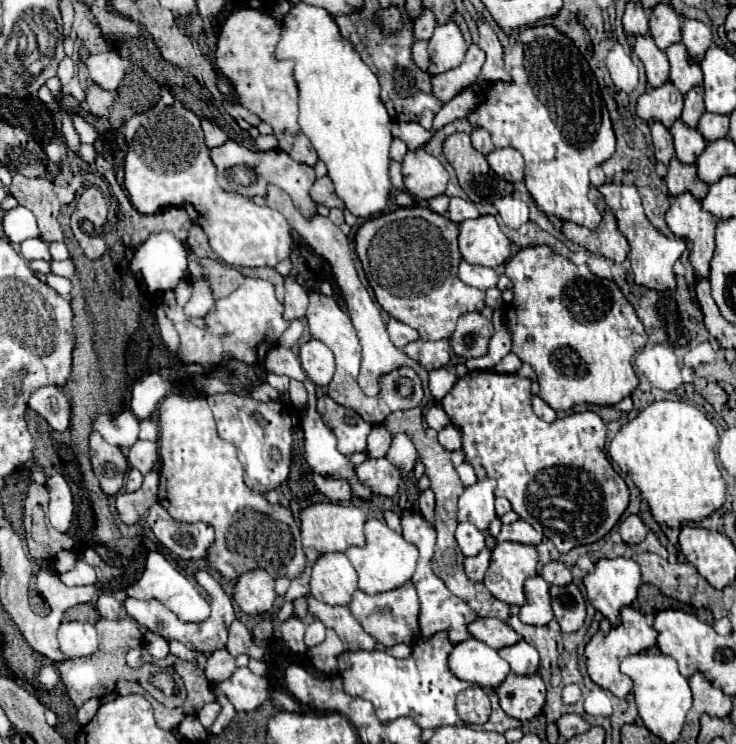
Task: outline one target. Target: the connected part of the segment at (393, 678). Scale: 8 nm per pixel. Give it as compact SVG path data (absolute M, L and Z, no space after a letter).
M435 634L429 642L419 644L409 658L393 658L381 650L373 650L373 652L343 652L339 656L339 674L343 676L343 684L347 694L351 696L359 696L363 700L369 700L375 706L375 714L381 720L381 724L389 724L395 718L407 716L413 718L413 722L421 728L439 728L439 726L465 726L465 722L457 716L455 710L455 696L459 694L459 690L465 690L469 684L459 680L457 676L451 674L449 666L447 666L447 656L453 650L453 644L449 642L447 634Z

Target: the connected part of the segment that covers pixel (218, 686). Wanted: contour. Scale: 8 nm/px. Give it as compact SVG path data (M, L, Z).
M237 668L233 676L213 684L215 694L223 694L239 712L251 712L265 702L265 690L269 682L263 676L255 676L249 668Z

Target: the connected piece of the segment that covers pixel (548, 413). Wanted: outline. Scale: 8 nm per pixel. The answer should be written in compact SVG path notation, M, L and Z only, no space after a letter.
M532 395L531 403L535 414L546 422L553 422L557 419L557 413L540 397Z

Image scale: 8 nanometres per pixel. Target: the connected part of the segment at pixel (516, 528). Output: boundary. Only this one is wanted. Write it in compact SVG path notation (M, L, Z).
M517 520L513 524L507 524L501 528L499 536L497 536L497 542L505 542L505 540L511 540L511 542L519 542L519 544L529 544L529 546L537 546L541 542L541 534L527 522L523 520Z

